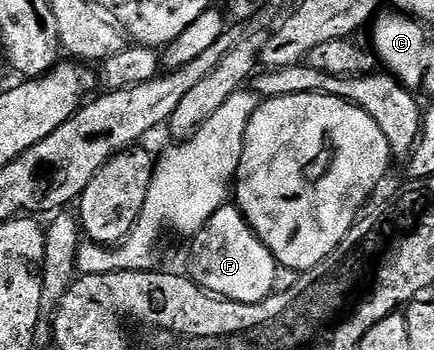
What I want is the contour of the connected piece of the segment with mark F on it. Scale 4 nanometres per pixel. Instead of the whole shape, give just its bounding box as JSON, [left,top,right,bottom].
[186,205,277,303]

